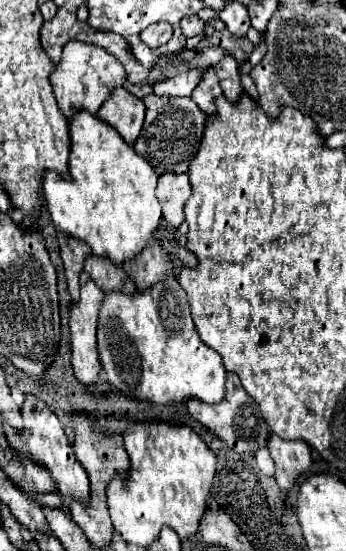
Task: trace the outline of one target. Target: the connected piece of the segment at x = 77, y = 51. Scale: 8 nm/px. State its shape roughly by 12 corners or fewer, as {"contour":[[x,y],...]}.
{"contour":[[68,41],[50,75],[58,107],[96,113],[126,81],[104,47]]}

